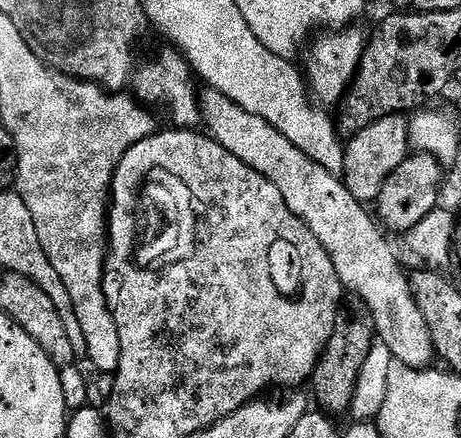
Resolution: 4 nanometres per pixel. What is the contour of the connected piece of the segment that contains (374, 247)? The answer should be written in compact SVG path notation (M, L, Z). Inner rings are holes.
M207 87L205 91L200 96L202 124L205 131L213 136L220 146L224 146L224 150L228 150L228 154L236 154L236 158L240 158L240 162L244 162L255 168L260 174L264 174L264 178L271 180L276 186L276 190L280 190L280 194L284 194L284 202L288 202L288 208L292 210L292 214L299 216L308 226L308 230L312 230L312 234L316 234L316 238L320 238L320 244L324 246L324 250L328 250L328 254L332 258L332 266L336 266L336 274L342 279L343 289L350 291L351 288L354 291L351 293L357 299L365 301L368 308L372 310L372 318L376 318L377 339L381 343L382 340L386 343L387 350L385 349L385 351L397 363L423 370L429 369L429 364L435 363L436 353L432 334L428 330L428 322L424 322L424 314L420 314L420 306L416 302L410 285L410 276L402 273L402 264L398 261L393 246L386 241L387 233L383 231L379 221L371 213L371 217L366 213L369 212L367 205L352 198L352 194L346 189L346 184L341 178L324 170L324 166L320 166L312 158L308 158L308 154L296 150L296 146L292 146L292 142L288 142L288 138L284 138L284 134L280 134L280 130L276 130L276 126L264 122L264 118L260 118L256 114L248 114L248 110L244 110L244 106L240 106L232 98L220 94L220 90L216 88Z

